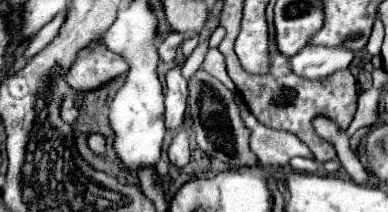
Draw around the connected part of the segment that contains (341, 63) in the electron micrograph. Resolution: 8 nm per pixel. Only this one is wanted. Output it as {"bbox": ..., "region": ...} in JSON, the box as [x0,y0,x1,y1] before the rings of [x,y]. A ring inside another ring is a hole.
{"bbox":[289,47,353,81],"region":[[[303,47],[289,59],[289,65],[297,75],[317,81],[333,75],[333,71],[347,69],[351,61],[353,53],[341,47]]]}

